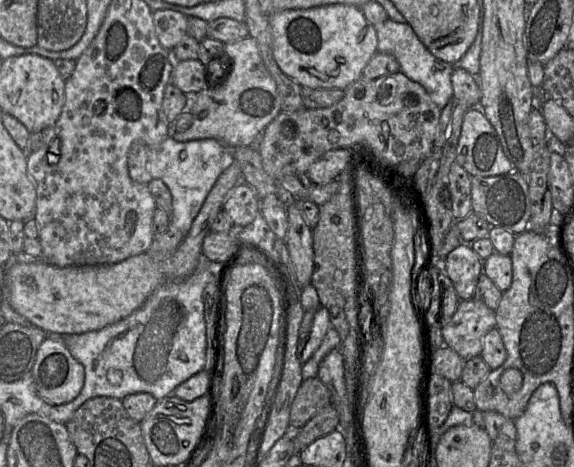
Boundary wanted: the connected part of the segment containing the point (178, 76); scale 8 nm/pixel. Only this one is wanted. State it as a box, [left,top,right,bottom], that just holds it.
[171,59,208,95]

